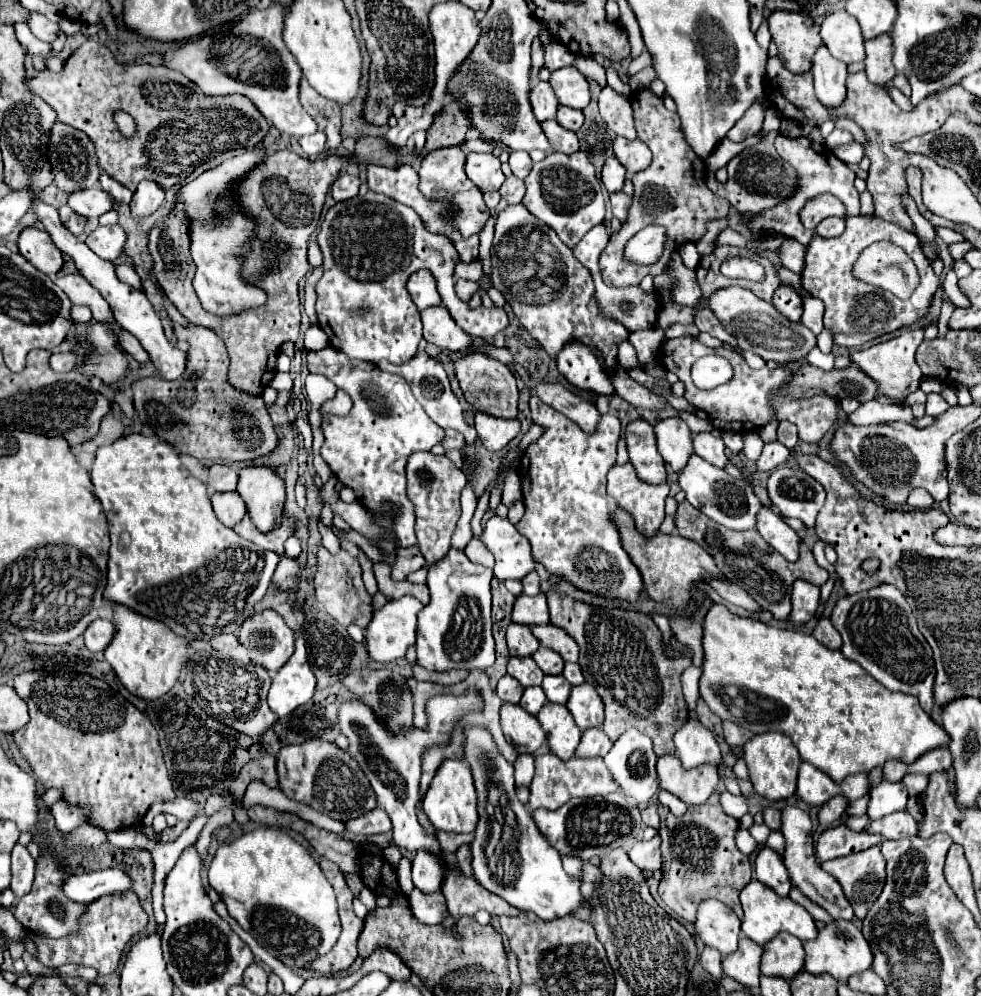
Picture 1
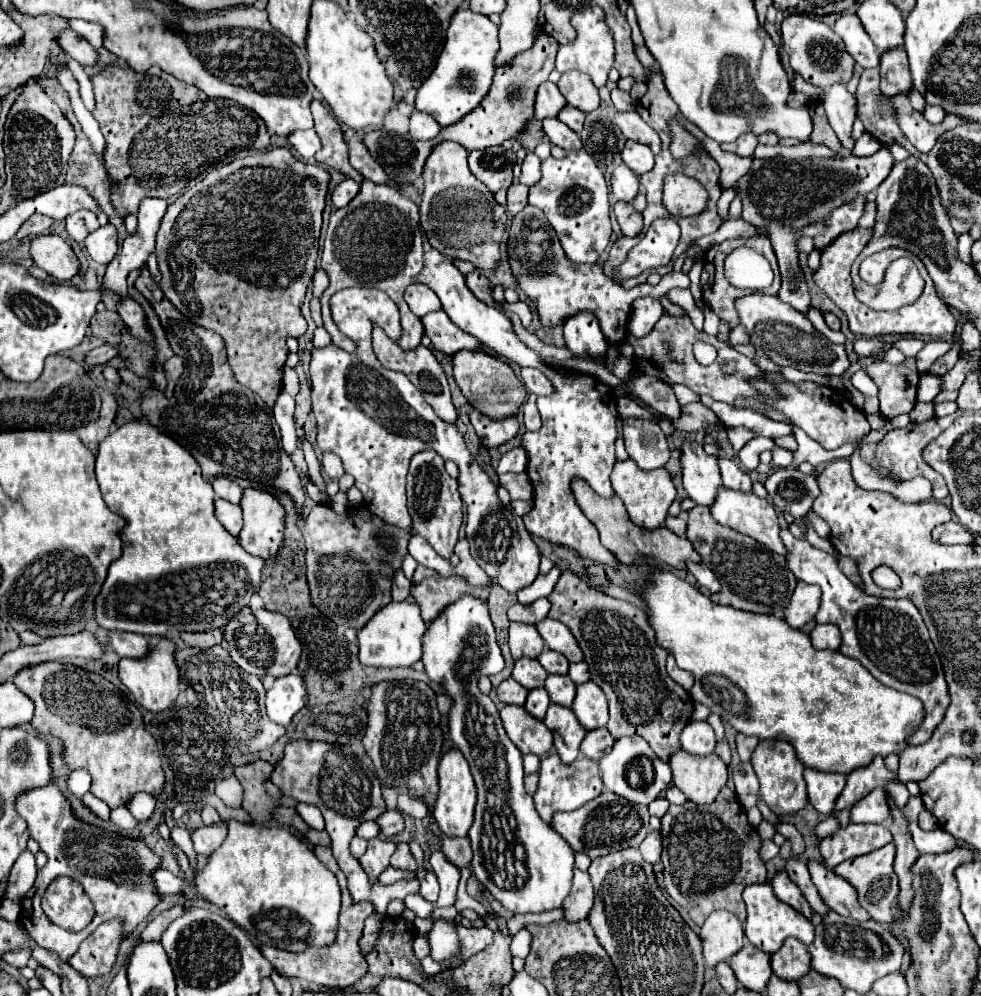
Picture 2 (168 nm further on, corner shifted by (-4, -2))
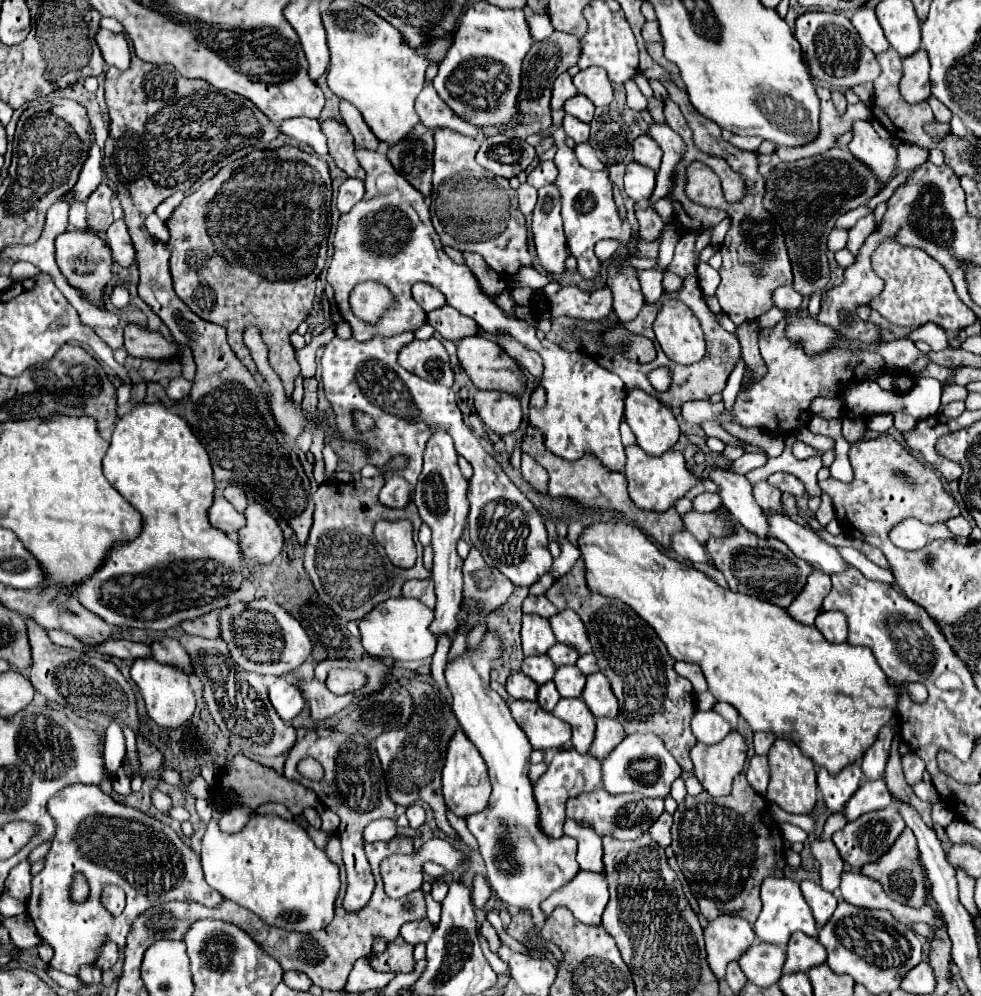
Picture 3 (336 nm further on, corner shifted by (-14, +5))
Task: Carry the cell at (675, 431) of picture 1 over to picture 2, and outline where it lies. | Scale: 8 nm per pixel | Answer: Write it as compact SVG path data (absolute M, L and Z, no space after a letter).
M686 441L682 447L682 481L688 497L698 505L710 507L722 487L718 459L714 455L704 453L702 443Z

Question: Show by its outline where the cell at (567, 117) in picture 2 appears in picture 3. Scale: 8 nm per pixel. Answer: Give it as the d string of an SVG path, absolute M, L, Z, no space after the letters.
M576 94L574 98L570 98L564 104L564 110L566 110L566 114L572 114L578 120L584 120L584 122L590 122L592 116L594 116L594 104L582 94Z

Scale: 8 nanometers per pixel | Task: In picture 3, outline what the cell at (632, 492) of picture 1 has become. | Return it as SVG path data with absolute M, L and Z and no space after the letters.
M630 446L626 448L626 480L628 480L628 492L632 502L640 508L640 510L652 510L652 512L664 512L668 508L672 508L676 504L676 500L680 500L690 488L694 488L700 478L692 476L692 472L688 472L686 464L684 464L684 456L676 450L670 450L658 458L652 458L648 454L644 454L642 448L638 446Z

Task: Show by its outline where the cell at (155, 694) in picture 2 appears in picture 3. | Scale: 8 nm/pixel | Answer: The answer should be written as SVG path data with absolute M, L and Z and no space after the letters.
M144 658L144 660L134 660L134 664L130 668L130 678L140 688L148 714L158 726L176 728L176 726L182 726L186 720L190 720L190 716L196 708L196 700L194 700L190 682L188 682L188 678L190 678L188 672L184 672L182 668L170 666L170 664L160 664L152 658Z

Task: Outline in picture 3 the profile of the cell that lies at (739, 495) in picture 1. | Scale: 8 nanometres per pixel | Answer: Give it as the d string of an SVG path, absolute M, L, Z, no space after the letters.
M764 512L768 520L768 530L774 538L782 540L792 554L800 556L802 560L810 562L812 566L820 568L826 574L842 572L846 570L846 562L838 554L838 550L824 540L820 540L812 530L792 522L786 514L776 512Z

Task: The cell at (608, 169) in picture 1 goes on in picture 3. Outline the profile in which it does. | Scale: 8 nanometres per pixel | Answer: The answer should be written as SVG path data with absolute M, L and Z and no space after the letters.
M630 162L626 166L626 174L624 174L624 190L626 194L638 202L638 200L648 200L654 192L654 172L642 164Z

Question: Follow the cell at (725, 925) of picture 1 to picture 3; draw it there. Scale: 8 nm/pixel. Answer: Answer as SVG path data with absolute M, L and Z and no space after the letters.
M720 914L704 928L708 964L718 978L724 978L726 964L738 960L756 940L748 920L742 916Z

